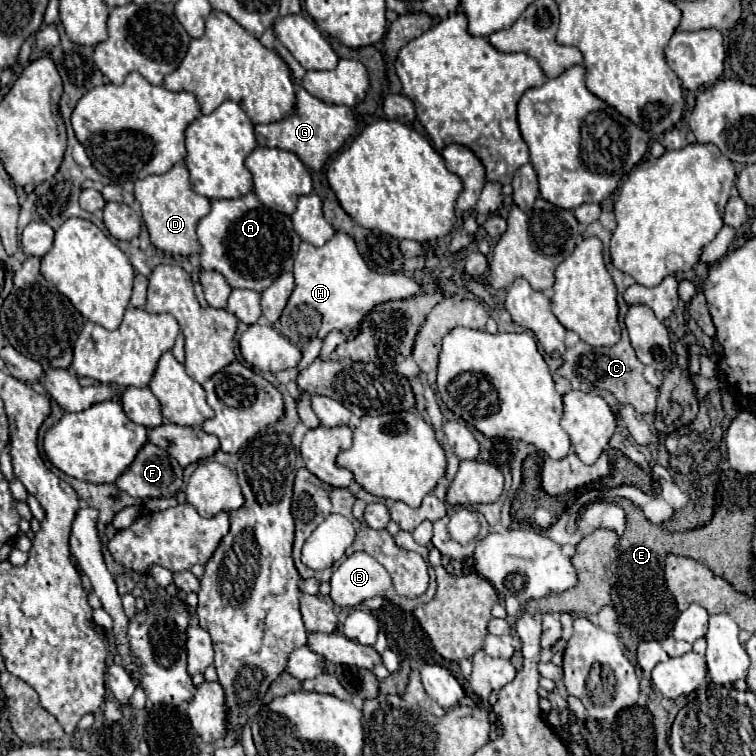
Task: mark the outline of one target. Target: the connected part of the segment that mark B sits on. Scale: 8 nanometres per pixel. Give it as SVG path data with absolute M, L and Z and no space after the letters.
M354 552L354 554L350 554L350 556L332 572L330 586L332 586L330 598L332 598L332 602L334 602L336 606L340 606L340 608L354 608L354 606L362 604L362 602L368 600L368 598L382 596L382 598L390 600L392 604L400 606L402 610L414 612L416 606L422 606L422 604L426 604L426 602L430 602L430 600L434 598L434 594L436 594L436 574L434 574L434 568L430 566L430 586L428 586L428 590L426 590L424 596L414 598L414 600L402 598L402 596L396 594L396 590L394 590L394 586L392 586L392 580L390 580L390 574L382 568L382 564L378 564L378 562L376 562L372 556L368 556L366 552Z

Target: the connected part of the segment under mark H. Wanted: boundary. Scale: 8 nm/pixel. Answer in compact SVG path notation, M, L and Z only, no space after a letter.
M336 232L320 248L302 242L294 259L294 280L294 292L278 320L280 332L292 344L324 338L332 330L342 330L354 336L358 332L356 326L376 304L408 298L420 292L420 286L402 272L390 276L372 272L362 260L354 240L344 232Z

